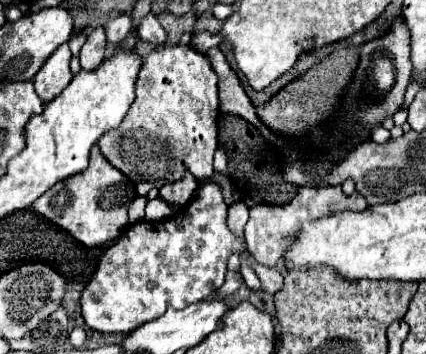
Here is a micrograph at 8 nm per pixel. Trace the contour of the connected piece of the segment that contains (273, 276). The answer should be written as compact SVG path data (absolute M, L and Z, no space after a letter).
M246 252L246 256L248 256L248 262L250 262L252 270L256 272L256 276L258 276L260 282L262 282L262 290L274 294L276 290L282 288L282 272L278 272L276 268L268 268L268 266L264 266L264 264L260 266L250 252Z

